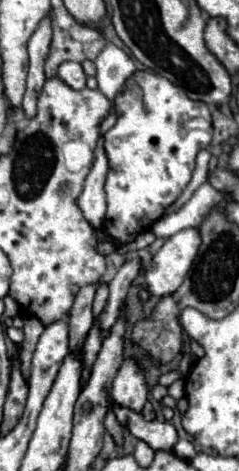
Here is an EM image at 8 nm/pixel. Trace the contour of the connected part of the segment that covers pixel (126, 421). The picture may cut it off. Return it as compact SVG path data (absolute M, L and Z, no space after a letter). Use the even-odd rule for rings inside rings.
M112 404L112 412L118 418L118 422L122 426L126 426L138 440L144 440L154 452L158 450L172 450L172 446L178 440L176 428L170 422L160 422L160 420L144 420L142 414L120 406L120 404Z

